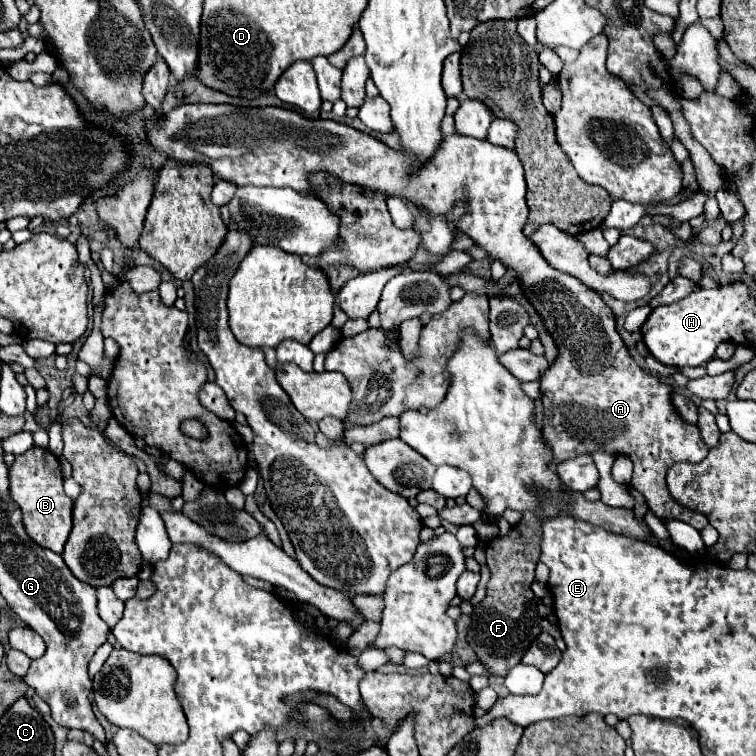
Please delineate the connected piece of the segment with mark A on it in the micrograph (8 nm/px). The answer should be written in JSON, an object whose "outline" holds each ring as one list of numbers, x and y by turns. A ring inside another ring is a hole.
{"outline":[[183,104,183,106,177,106,177,108,173,108,169,114,163,114,163,116,157,118,157,120,145,120,145,132,147,132,147,142,149,142,157,152,161,152,161,154,165,154,167,158,173,158,173,160,177,160,177,162,185,162,185,164,203,162,203,164,207,164,207,166,213,170,213,174,215,174,217,178,227,180,227,182,233,182,235,186,247,186,247,184,251,184,251,186,277,186,277,188,289,186,289,188,293,188,293,190,297,190,297,192,309,192,309,190,311,190,309,174,319,172,319,170,325,170,325,172,329,172,329,174,333,172,337,178,341,178,341,180,345,180,345,182,349,182,349,184,359,184,359,186,365,188,365,190,369,188,371,192,383,192,383,194,387,194,387,196,407,198,409,202,423,206,423,208,429,210,431,214,435,214,435,212,437,212,437,214,443,214,443,212,447,212,447,210,453,206,455,200,465,200,469,212,457,222,457,228,459,228,461,232,465,232,467,236,471,236,481,248,485,248,491,258,501,258,501,260,507,264,507,268,519,272,519,280,523,282,525,292,527,292,531,304,533,304,533,306,537,308,537,312,543,316,547,330,553,334,553,338,555,338,555,342,557,342,557,346,559,346,559,358,557,358,557,362,551,364,549,370,541,376,541,392,543,392,543,406,545,406,543,436,545,436,545,440,549,442,549,446,551,446,551,450,553,450,553,462,557,464,557,462,563,462,563,460,573,458,573,456,591,454,593,450,605,450,605,452,617,452,619,456,629,456,629,458,633,460,633,464,635,464,631,486,645,496,649,510,651,510,657,518,661,518,661,520,675,518,675,520,681,520,681,522,693,526,695,530,703,530,703,528,709,524,703,514,693,512,693,510,687,510,687,508,683,508,681,504,677,504,677,502,671,498,671,494,669,494,669,490,667,490,667,484,665,484,665,474,667,474,667,470,673,466,673,462,701,462,701,460,707,456,709,446,703,442,703,438,701,438,697,426,691,426,691,424,683,422,683,420,675,414,675,408,671,406,671,386,659,382,657,376,651,376,651,374,643,372,643,370,633,362,633,358,627,354,627,348,623,346,623,340,621,340,621,336,619,336,617,330,615,330,615,318,613,318,613,314,611,314,611,308,601,300,601,296,599,296,595,290,591,290,591,288,587,288,585,284,581,284,577,278,573,278,573,276,569,276,569,274,565,274,565,272,559,272,559,270,551,268,551,266,547,264,547,260,541,256,541,252,535,248,535,244,521,232,523,226,525,226,525,222,527,222,527,204,525,204,523,164,521,164,521,160,519,160,519,156,517,156,515,150,511,150,511,148,497,148,495,144,489,144,489,140,477,140,477,138,471,138,471,136,453,134,453,136,445,136,445,138,443,138,441,148,439,148,437,154,425,164,425,168,421,168,421,170,417,170,417,172,413,172,413,174,407,174,407,166,411,164,409,156,405,156,403,152,395,152,395,150,387,148,383,142,379,142,379,140,371,138,369,134,363,134,363,132,359,132,359,130,355,130,355,128,351,128,351,126,345,126,345,124,339,124,339,122,333,122,333,120,311,120,311,118,305,118,305,116,301,116,299,112,287,110,287,108,239,108,239,106,229,106,229,104]]}

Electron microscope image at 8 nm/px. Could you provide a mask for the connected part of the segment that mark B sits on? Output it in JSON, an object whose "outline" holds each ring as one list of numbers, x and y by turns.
{"outline":[[33,446,31,450,15,458,13,466,9,468,9,478,11,478,11,498,19,504,23,512,23,524,29,536,39,546,61,554,67,536,71,532,73,500,63,492,63,474,57,456,53,456,45,448]]}

